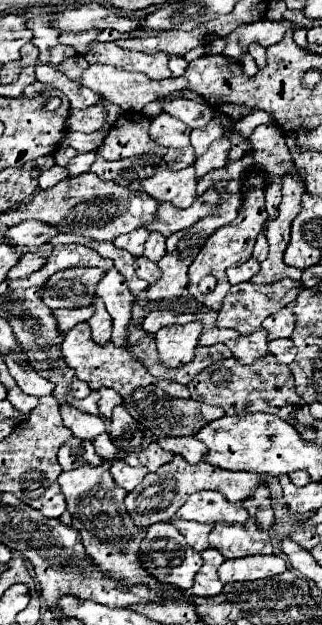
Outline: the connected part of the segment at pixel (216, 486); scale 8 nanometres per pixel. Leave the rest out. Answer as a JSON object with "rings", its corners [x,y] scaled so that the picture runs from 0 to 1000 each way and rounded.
{"rings":[[[537,731],[531,741],[494,747],[481,757],[457,757],[450,766],[432,773],[432,782],[413,782],[388,795],[388,811],[394,821],[407,821],[419,840],[432,843],[463,843],[488,834],[525,834],[550,814],[587,798],[587,792],[649,782],[649,786],[680,786],[705,802],[742,805],[767,798],[817,770],[817,760],[767,757],[767,754],[699,754],[649,741],[618,741],[618,744],[587,744],[568,731]]]}

